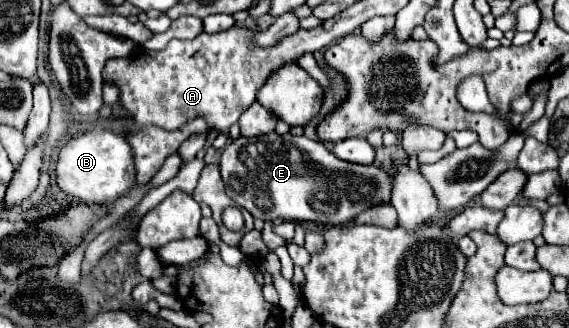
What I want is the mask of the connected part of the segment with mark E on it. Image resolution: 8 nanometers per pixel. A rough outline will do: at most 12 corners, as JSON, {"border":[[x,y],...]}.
{"border":[[269,132],[223,150],[227,196],[265,222],[345,226],[393,174]]}

